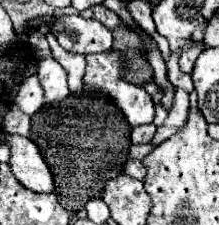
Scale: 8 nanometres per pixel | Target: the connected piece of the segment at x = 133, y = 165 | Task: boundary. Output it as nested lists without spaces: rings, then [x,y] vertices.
[[[129,160],[125,164],[125,170],[123,170],[127,176],[135,178],[135,180],[143,180],[145,178],[145,166],[141,164],[141,160]]]

